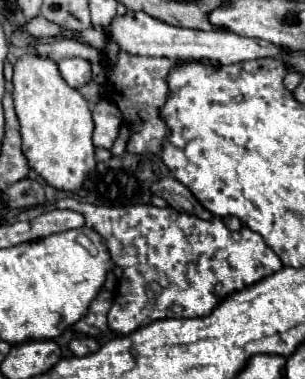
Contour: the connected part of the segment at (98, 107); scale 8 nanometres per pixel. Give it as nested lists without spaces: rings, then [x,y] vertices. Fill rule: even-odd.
[[[101,99],[101,101],[95,103],[93,121],[95,121],[93,145],[95,145],[95,147],[111,149],[113,141],[115,141],[117,135],[119,135],[121,125],[123,125],[121,111],[119,111],[117,105],[113,105],[109,99]]]

